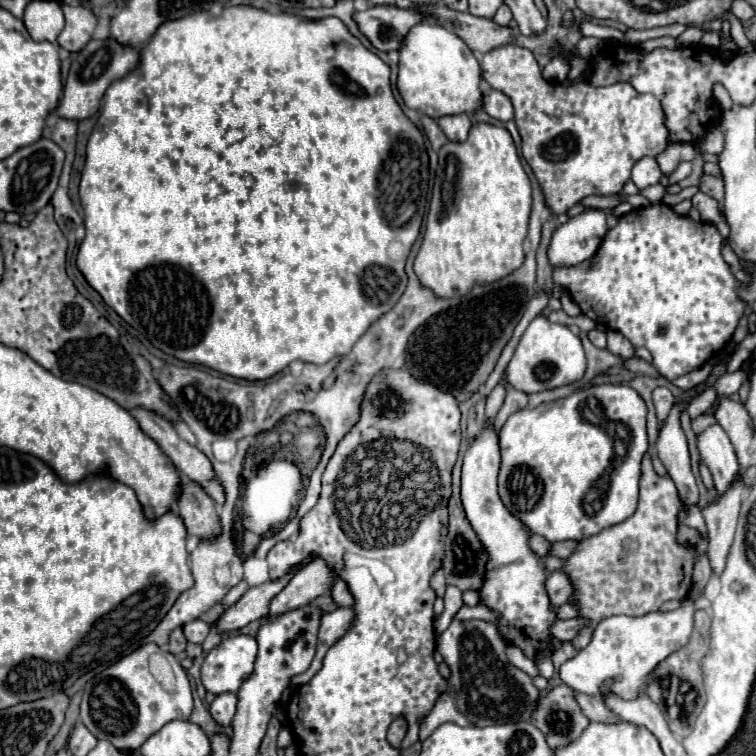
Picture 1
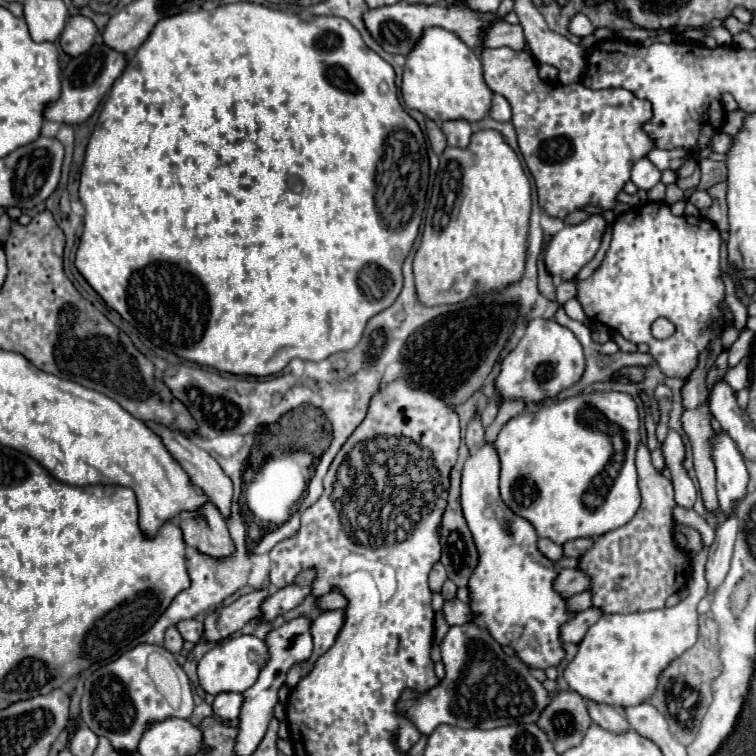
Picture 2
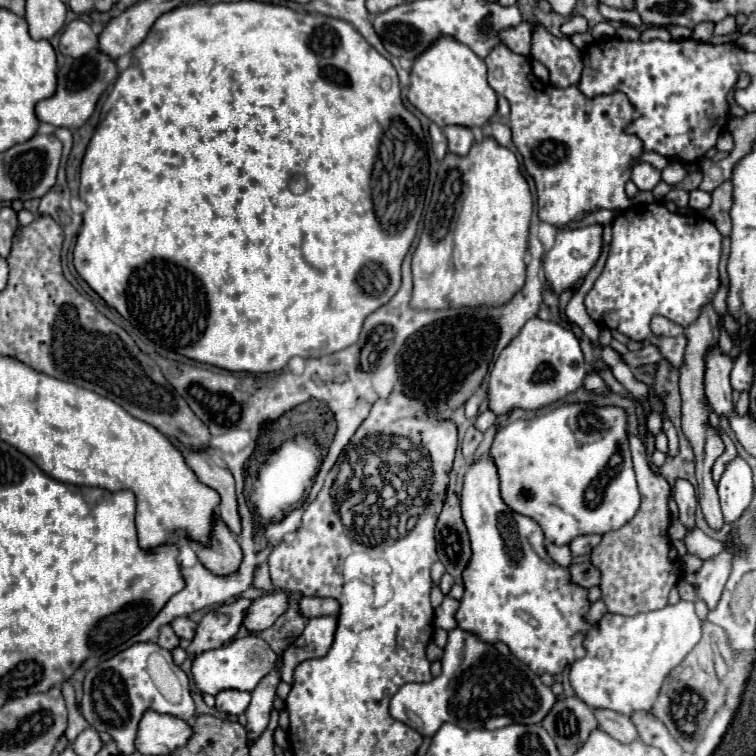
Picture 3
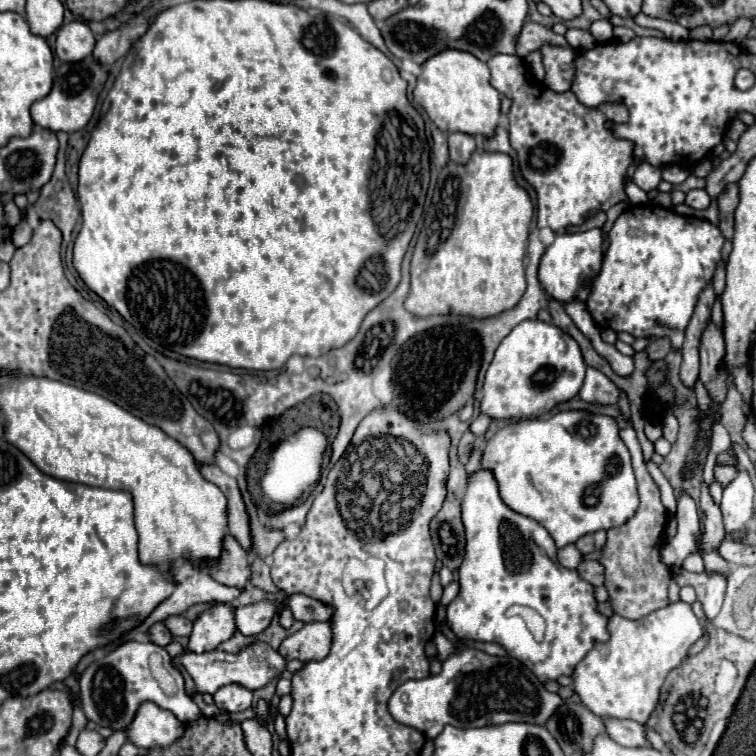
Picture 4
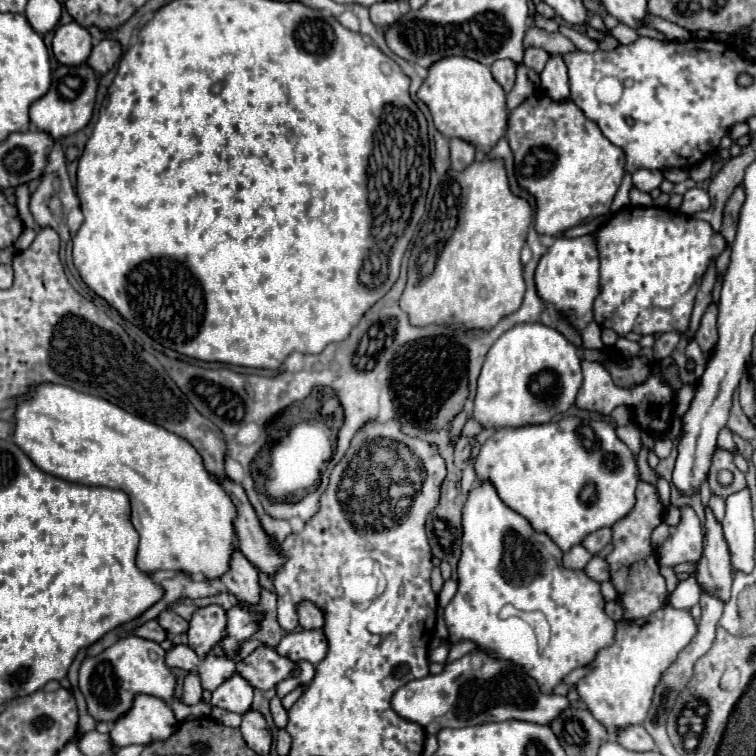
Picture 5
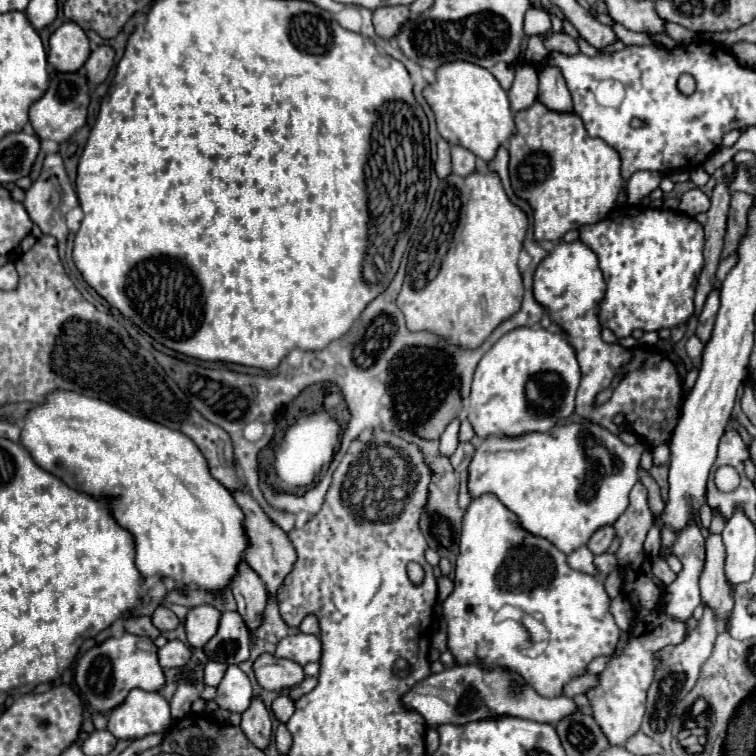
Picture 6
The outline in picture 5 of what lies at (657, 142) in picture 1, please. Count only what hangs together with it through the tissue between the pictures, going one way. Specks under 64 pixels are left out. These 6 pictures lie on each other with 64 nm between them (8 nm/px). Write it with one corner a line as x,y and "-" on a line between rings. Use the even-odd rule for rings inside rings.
496,60
496,64
492,64
490,70
496,82
504,88
504,92
510,92
516,80
516,64
512,60
-
536,90
524,104
510,112
508,144
514,154
514,176
522,190
536,198
536,232
548,236
560,236
572,226
590,224
600,216
610,214
610,206
614,194
624,176
624,152
616,148
602,132
592,124
580,108
566,100
564,104
556,104
544,96
542,90

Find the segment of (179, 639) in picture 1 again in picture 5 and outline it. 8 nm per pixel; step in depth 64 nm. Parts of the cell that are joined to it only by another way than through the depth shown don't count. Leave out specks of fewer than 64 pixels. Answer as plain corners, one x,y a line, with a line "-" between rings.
148,620
146,624
138,626
138,628
134,630
134,634
140,636
140,638
146,638
146,640
154,640
154,642
162,642
162,640
166,638
166,632
158,626
156,620

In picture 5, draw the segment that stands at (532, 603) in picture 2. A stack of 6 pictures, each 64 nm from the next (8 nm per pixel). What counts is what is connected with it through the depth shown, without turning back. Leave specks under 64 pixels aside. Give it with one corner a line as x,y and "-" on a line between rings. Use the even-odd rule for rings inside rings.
490,484
476,486
468,494
462,512
462,528
458,592
444,608
450,644
470,640
490,658
518,664
538,682
544,694
552,694
572,670
586,666
602,648
614,644
616,624
604,612
606,602
600,584
584,570
564,568
560,548
556,548
546,534
534,532
528,520
510,510
-
504,604
546,614
552,636
544,650
536,646
518,648
518,642
502,642
498,612

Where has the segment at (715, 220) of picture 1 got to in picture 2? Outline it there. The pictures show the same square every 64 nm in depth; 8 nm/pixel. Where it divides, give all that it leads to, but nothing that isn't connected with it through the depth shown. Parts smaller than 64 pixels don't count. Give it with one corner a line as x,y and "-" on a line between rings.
696,190
696,192
692,192
692,196
688,198
698,210
704,210
704,208
708,208
710,204
712,204
712,198
708,196
708,192
702,192
702,190

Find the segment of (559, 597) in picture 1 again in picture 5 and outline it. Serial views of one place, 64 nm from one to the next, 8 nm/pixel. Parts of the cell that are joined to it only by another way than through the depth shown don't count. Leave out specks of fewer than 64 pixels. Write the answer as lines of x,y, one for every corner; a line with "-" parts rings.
594,556
590,562
588,562
588,568
584,570
592,580
596,582
604,582
604,580
610,580
610,566
608,566
608,560
602,558
602,556

